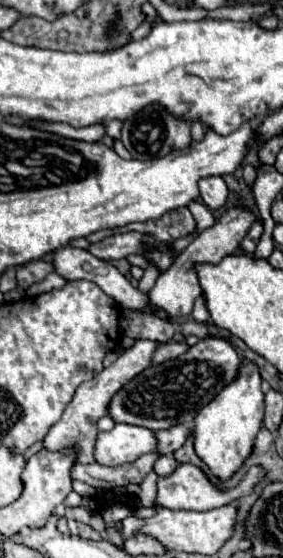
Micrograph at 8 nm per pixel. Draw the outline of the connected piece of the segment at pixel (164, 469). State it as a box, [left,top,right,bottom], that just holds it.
[155,455,177,477]

